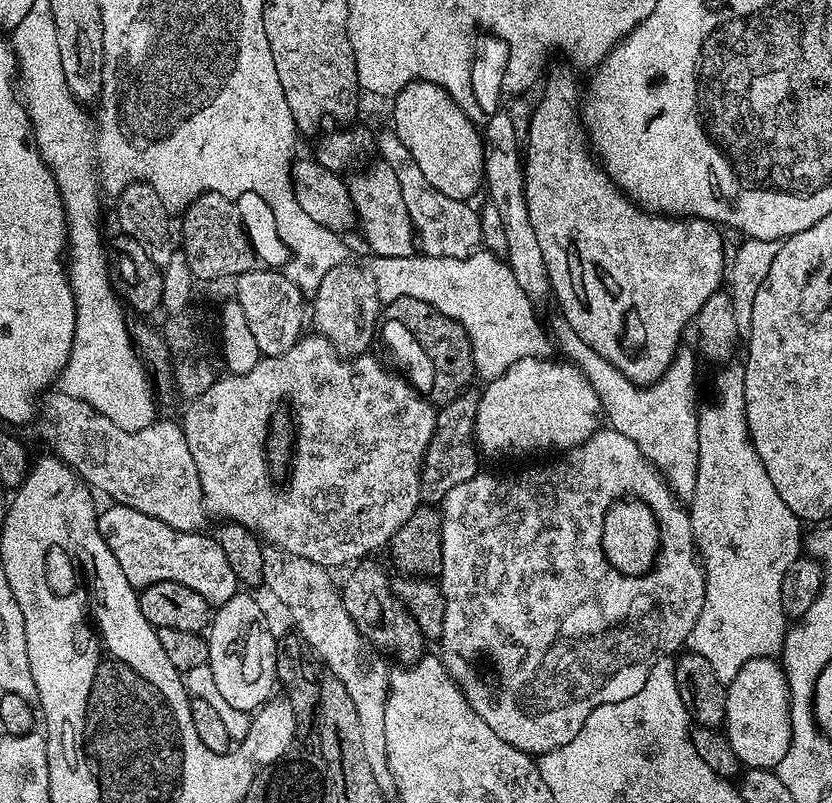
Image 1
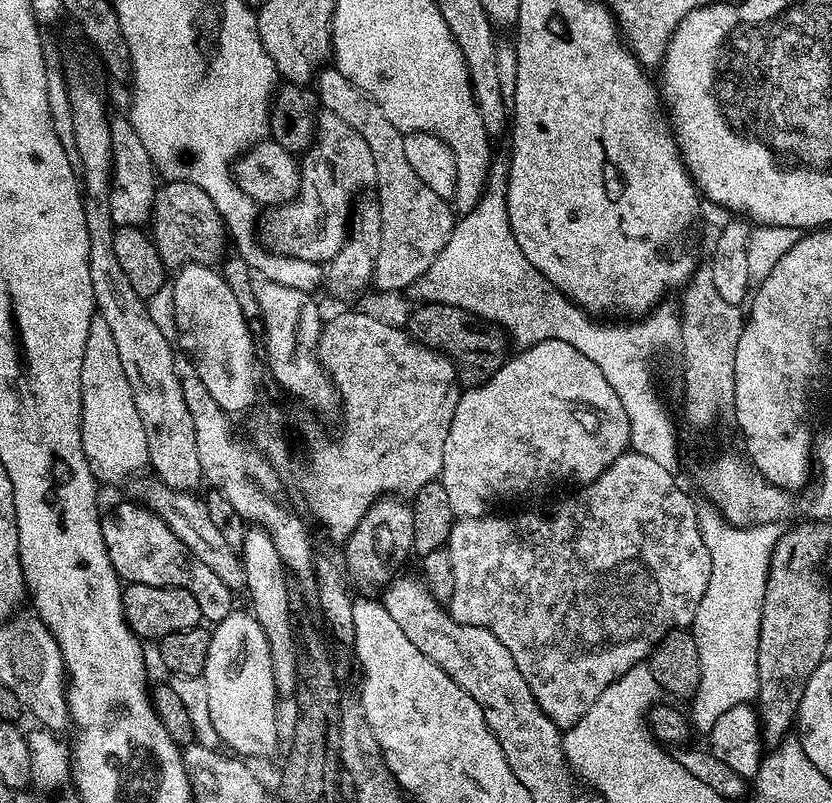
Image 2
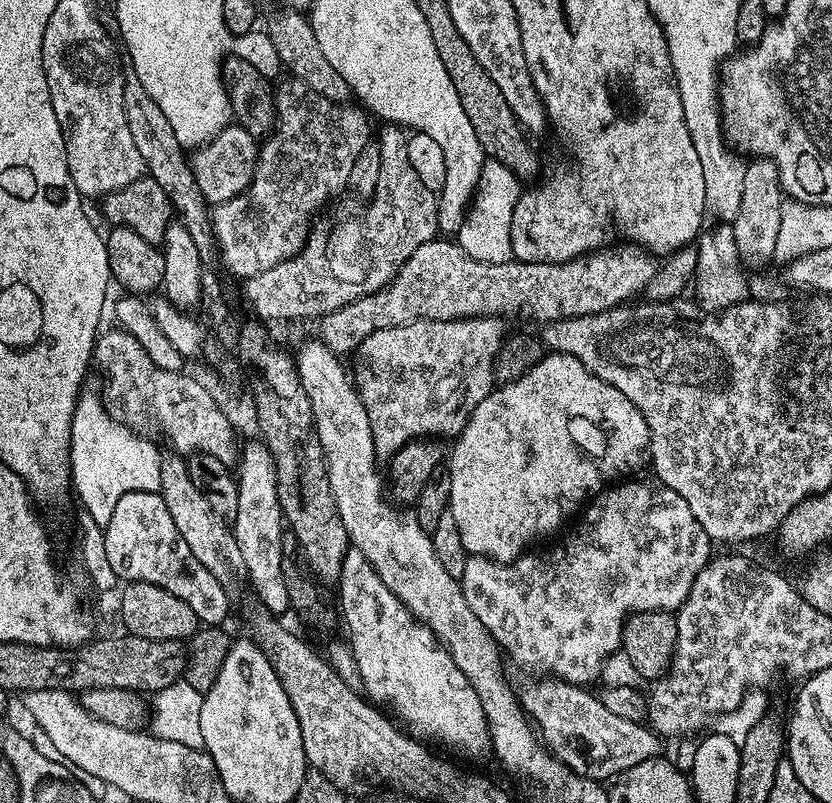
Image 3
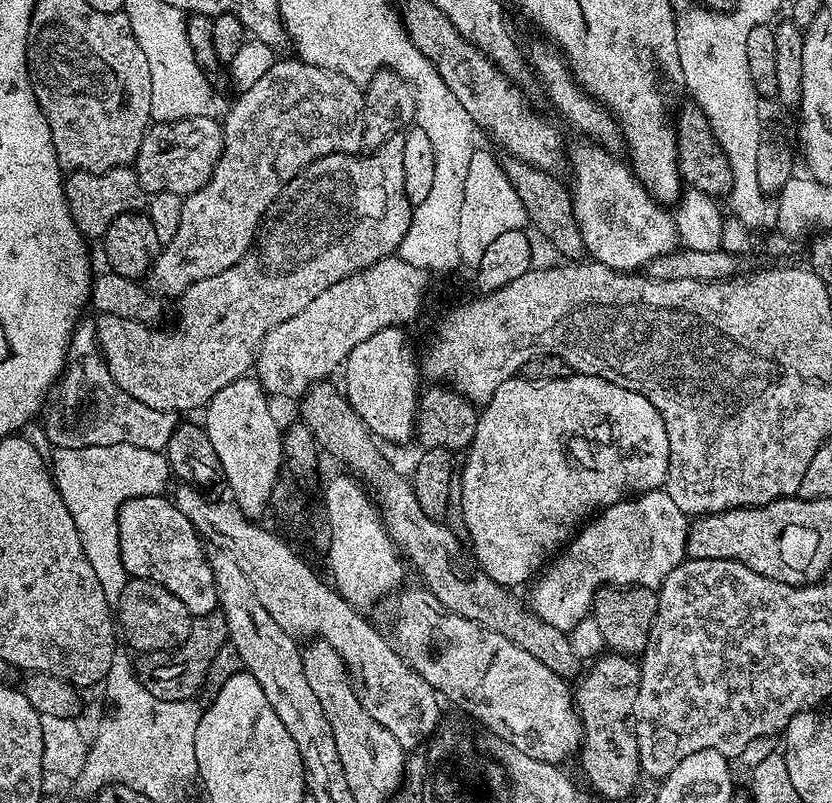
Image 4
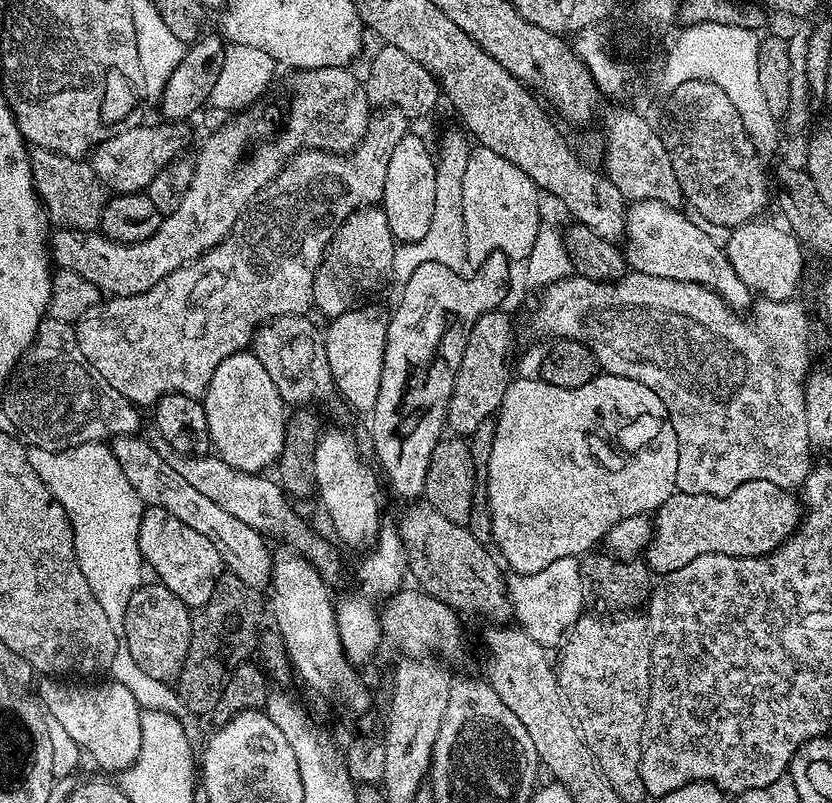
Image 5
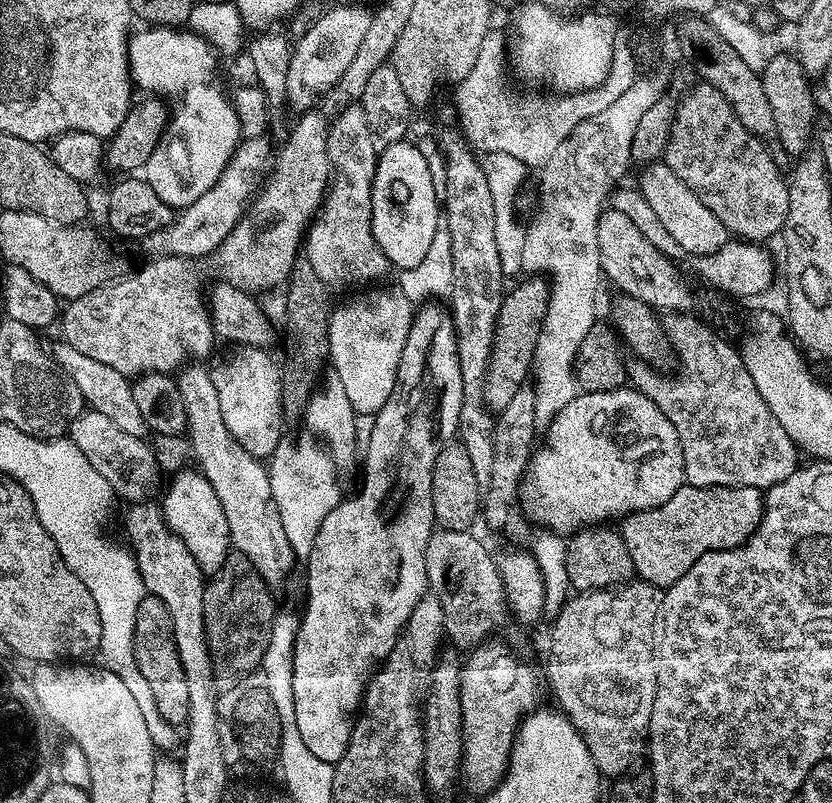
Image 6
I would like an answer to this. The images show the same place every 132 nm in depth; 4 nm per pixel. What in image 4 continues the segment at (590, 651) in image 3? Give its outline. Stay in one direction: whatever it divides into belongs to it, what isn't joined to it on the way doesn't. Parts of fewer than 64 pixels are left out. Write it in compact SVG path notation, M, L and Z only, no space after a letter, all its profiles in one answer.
M667 490L643 492L641 496L629 496L627 500L619 500L618 503L611 504L609 508L591 517L568 541L563 551L555 557L551 567L541 571L535 577L531 585L532 600L530 599L533 614L542 623L554 626L568 634L590 616L592 603L599 588L635 586L659 589L660 583L686 558L689 527L690 518L682 510L678 510L674 498L670 498Z

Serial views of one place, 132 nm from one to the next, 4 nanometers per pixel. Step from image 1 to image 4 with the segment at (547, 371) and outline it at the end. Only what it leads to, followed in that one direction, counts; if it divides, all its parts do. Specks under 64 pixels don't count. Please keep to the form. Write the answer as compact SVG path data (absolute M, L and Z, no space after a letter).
M569 374L557 380L513 378L502 382L502 386L494 390L488 403L479 409L478 426L474 430L471 444L466 449L466 455L468 457L464 460L464 469L461 472L459 469L458 472L458 502L462 506L462 518L466 522L468 531L466 540L470 545L471 555L490 579L512 590L516 588L515 584L527 585L567 545L577 529L597 512L609 508L619 500L627 500L629 496L641 496L643 492L663 489L668 483L670 438L666 438L666 426L662 422L662 414L658 414L656 407L647 398L634 390L626 390L614 382L603 380L600 376Z

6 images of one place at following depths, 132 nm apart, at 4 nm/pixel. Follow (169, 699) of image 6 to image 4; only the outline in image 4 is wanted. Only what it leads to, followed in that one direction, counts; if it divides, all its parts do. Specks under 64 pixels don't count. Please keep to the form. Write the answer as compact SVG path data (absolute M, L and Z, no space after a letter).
M129 579L128 585L122 590L120 599L114 608L114 616L118 621L119 631L128 641L129 649L137 653L146 652L167 652L170 648L177 648L186 638L192 629L194 619L192 613L186 610L170 590L158 586L149 580Z

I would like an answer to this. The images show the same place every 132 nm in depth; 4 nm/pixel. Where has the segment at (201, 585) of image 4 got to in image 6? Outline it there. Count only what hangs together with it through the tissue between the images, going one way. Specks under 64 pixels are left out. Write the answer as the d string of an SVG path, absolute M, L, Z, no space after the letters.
M192 468L178 473L169 482L168 489L164 492L164 500L162 499L164 520L174 535L186 542L186 550L194 554L200 569L205 574L211 574L218 571L222 562L226 562L232 548L230 526L226 523L222 502L218 502L218 494L214 494L214 486L210 486L203 472Z

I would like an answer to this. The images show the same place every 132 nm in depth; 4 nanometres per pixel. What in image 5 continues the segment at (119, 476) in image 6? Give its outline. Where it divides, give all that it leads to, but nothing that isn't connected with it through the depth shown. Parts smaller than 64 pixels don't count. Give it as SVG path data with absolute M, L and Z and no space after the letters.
M136 434L117 436L111 441L110 447L114 458L118 458L118 466L122 466L122 474L126 474L126 482L134 486L138 498L143 500L145 505L166 510L174 514L178 522L186 522L186 526L190 526L198 534L207 536L218 550L225 569L231 575L241 578L246 585L262 590L271 583L274 556L260 532L241 519L234 518L217 503L210 502L205 495L190 486L169 463L162 460L161 455L155 452L147 439Z

